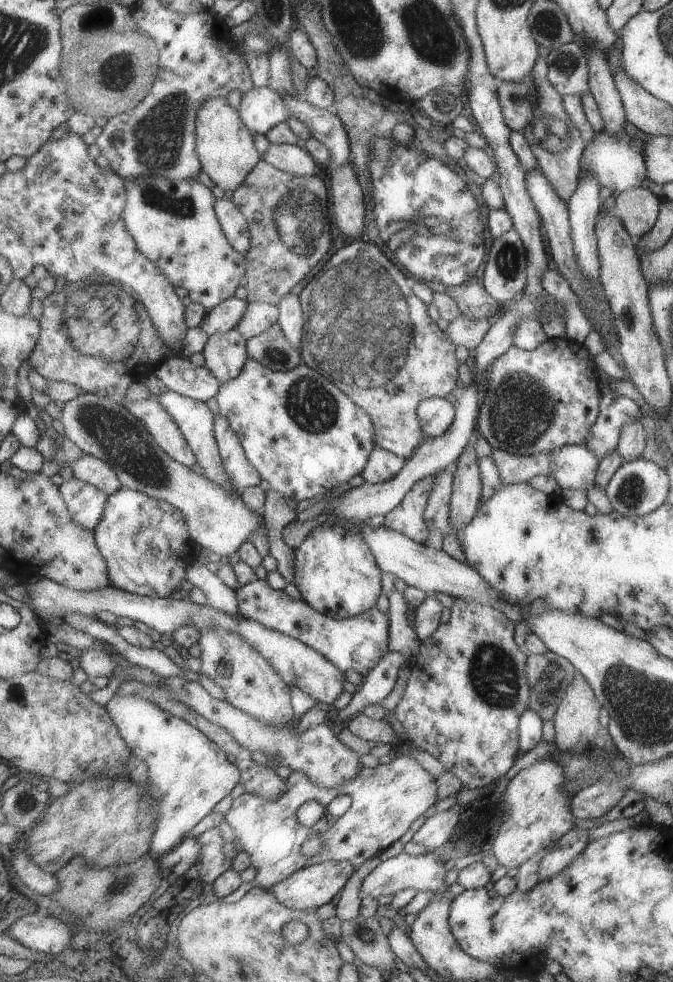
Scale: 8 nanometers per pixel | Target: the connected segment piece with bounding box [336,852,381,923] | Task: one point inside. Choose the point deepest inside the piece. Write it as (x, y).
(347, 907)

